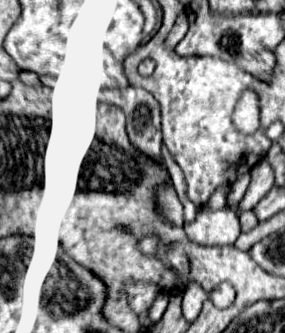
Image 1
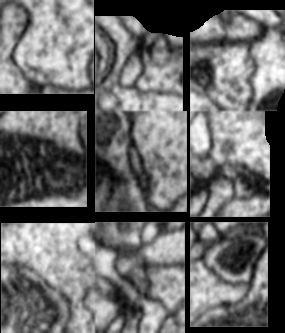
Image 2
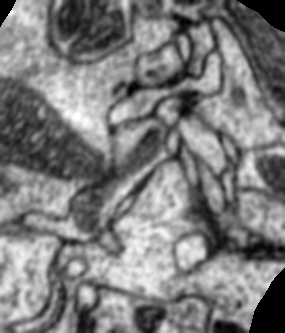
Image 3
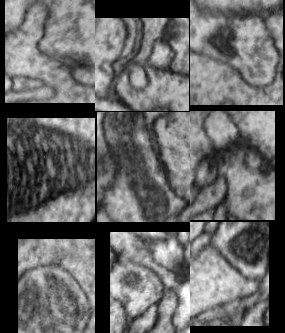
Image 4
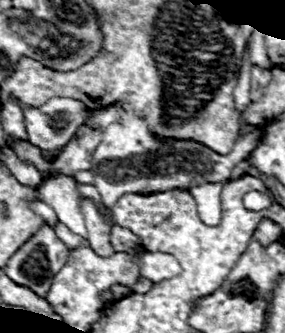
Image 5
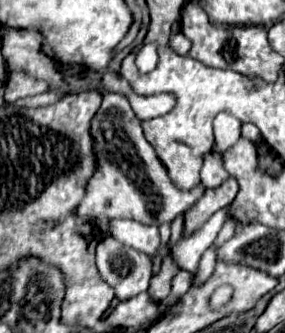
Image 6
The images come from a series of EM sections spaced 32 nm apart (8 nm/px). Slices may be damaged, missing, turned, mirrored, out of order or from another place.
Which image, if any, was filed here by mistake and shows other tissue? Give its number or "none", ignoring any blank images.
none

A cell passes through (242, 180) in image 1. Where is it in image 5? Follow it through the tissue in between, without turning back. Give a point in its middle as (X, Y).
(98, 231)

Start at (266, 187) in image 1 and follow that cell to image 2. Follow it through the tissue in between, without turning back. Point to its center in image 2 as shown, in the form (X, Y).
(222, 189)

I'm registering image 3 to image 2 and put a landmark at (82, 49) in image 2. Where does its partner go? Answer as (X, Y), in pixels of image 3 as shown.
(39, 273)

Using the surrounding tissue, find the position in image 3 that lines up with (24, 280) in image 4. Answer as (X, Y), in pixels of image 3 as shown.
(58, 32)

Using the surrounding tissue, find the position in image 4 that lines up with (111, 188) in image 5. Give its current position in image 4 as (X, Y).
(173, 202)

